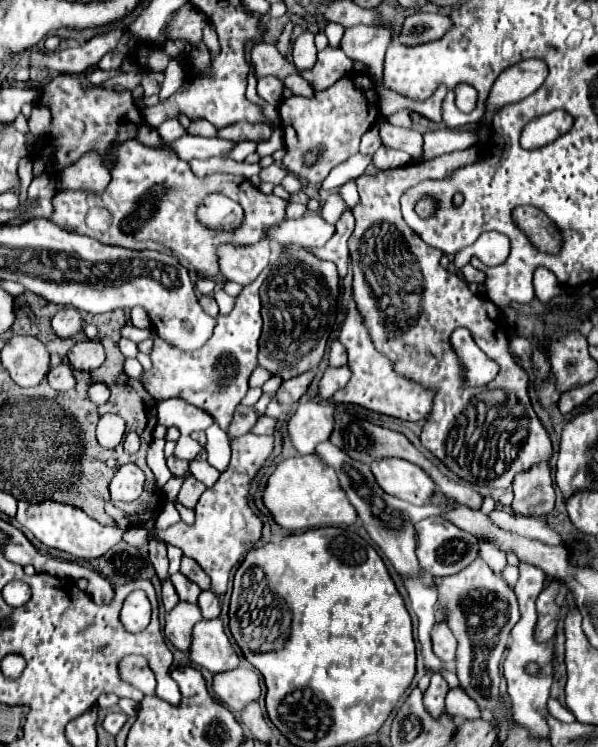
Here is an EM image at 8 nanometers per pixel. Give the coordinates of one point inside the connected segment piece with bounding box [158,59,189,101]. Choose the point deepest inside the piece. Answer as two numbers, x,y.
175,73

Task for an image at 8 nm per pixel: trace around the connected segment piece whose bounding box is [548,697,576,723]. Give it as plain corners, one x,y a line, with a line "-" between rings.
548,699
548,711
552,713
552,717
556,717
558,721
564,721
564,723
572,723
572,721
576,721
574,719
574,715
558,701
558,699

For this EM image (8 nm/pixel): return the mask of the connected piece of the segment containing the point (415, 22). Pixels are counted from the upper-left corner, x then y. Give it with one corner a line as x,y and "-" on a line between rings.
416,11
406,17
402,31
398,33
398,41
406,47
430,43
440,39
450,27
452,27
452,19
448,15

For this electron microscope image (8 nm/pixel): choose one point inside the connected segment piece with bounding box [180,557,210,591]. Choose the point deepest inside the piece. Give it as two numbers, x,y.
190,568

